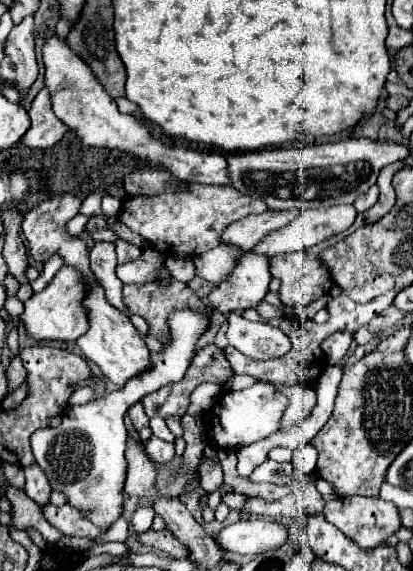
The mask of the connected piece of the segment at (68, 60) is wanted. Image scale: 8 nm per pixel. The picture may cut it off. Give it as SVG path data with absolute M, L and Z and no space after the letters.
M52 34L44 42L42 60L44 60L44 68L46 68L44 82L50 92L52 110L76 134L76 138L84 146L128 152L140 160L162 166L174 178L184 180L184 182L200 182L200 184L214 184L214 186L230 184L224 156L204 154L200 150L182 148L182 146L168 146L162 140L152 138L150 128L146 126L144 118L138 118L136 114L122 114L118 110L116 102L100 86L100 82L96 80L96 76L92 74L88 64L80 56L76 56L76 52L70 50L70 46L56 34Z

